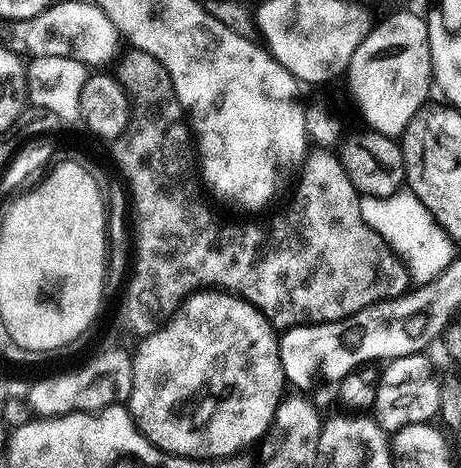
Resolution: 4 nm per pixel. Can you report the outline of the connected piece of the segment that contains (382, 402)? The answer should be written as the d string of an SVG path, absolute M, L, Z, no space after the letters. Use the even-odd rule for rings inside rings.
M416 352L403 358L388 361L380 369L377 389L371 403L371 415L380 428L392 434L398 428L412 424L428 424L440 413L443 387L433 373L433 364L428 355Z

